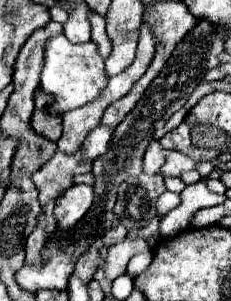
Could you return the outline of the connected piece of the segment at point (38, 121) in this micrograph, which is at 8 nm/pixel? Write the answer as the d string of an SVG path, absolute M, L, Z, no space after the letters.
M35 91L35 111L31 117L31 125L33 129L47 137L49 141L59 141L61 137L61 117L59 115L51 115L47 111L47 107L51 105L51 95L43 95L43 91Z

